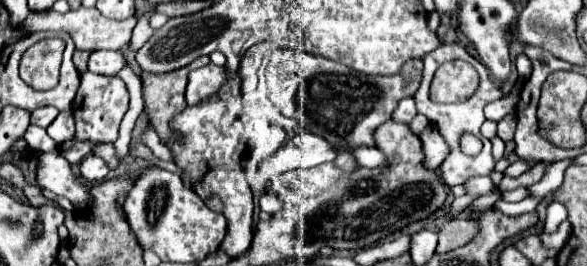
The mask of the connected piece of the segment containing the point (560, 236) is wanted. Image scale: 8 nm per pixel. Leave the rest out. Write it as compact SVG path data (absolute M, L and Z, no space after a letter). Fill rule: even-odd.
M566 219L560 223L560 227L554 233L542 233L540 235L542 247L546 247L546 249L560 249L564 245L564 241L568 239L568 233L571 233L571 224Z

